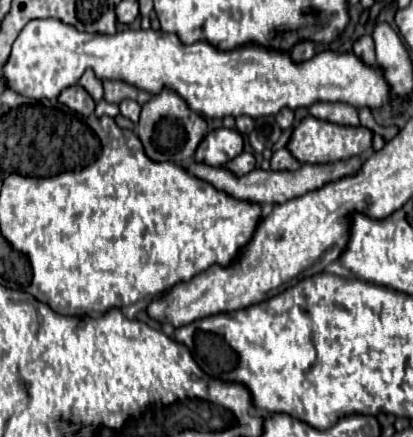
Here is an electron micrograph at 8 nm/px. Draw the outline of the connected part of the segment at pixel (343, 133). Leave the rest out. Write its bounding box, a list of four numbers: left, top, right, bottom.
[287,117,373,163]

